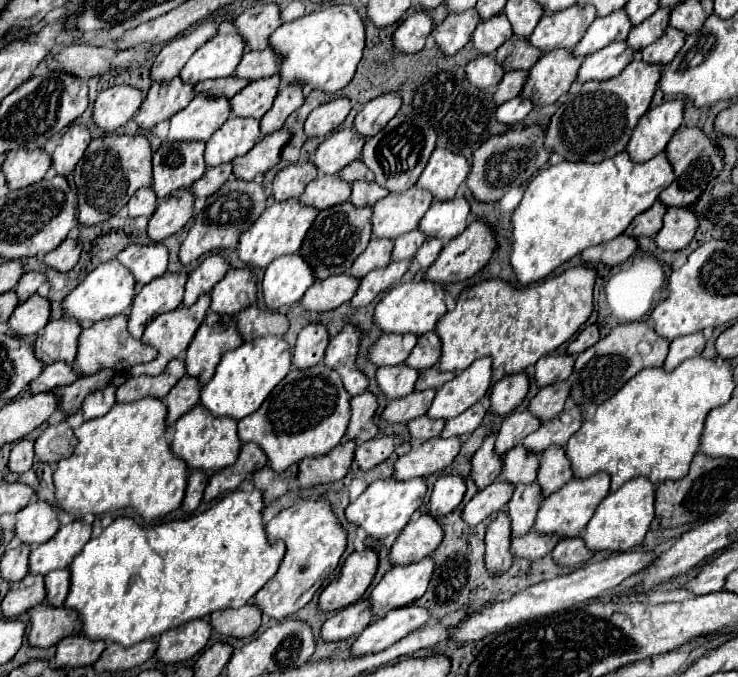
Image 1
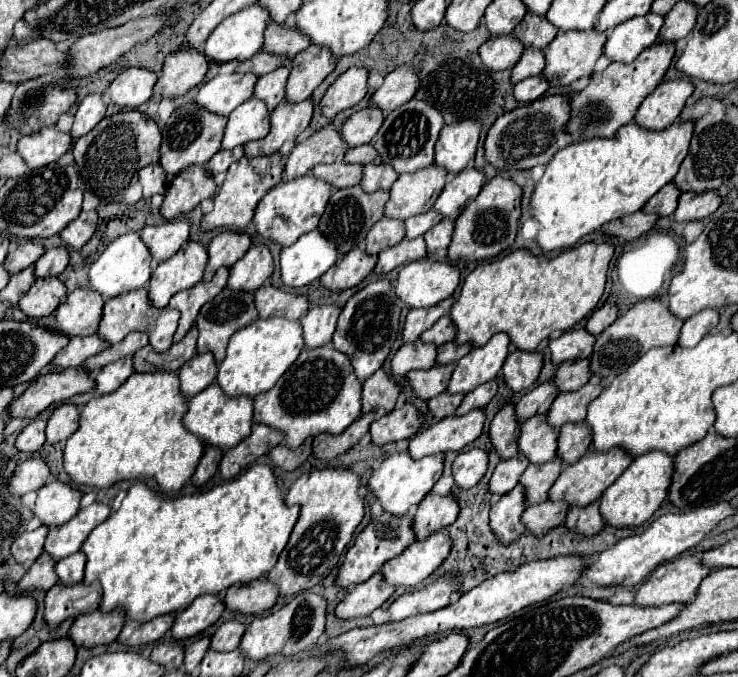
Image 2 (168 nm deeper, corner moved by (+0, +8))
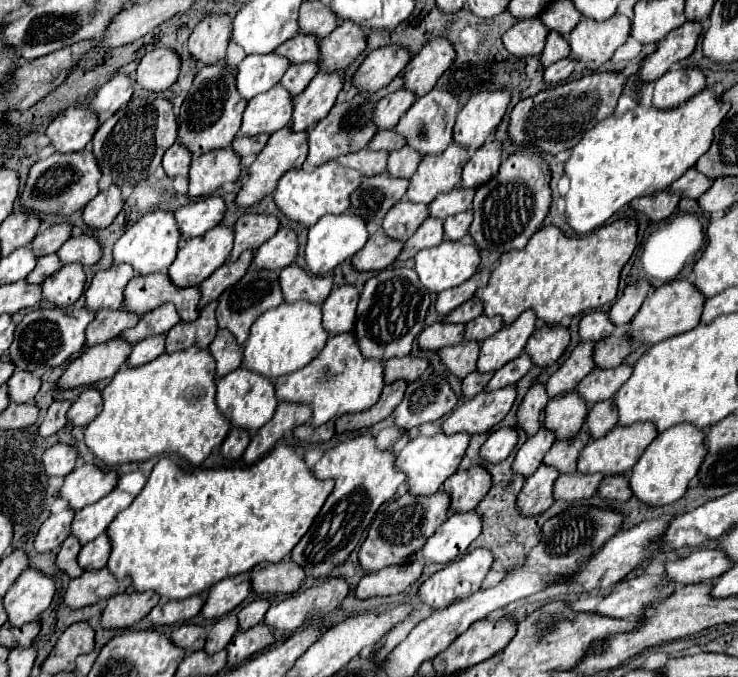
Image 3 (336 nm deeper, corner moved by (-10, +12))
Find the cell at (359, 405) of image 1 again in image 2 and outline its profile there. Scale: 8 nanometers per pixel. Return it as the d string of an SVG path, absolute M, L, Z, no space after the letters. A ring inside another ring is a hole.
M382 368L376 370L370 378L364 380L364 390L362 390L362 412L378 410L378 416L390 412L396 404L396 398L400 396L402 386L390 378Z

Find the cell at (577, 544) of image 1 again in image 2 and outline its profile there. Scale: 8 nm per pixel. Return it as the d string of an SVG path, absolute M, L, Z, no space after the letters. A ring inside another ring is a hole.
M598 500L590 502L588 506L572 506L566 516L566 526L584 536L598 534L604 526L604 520L598 508Z

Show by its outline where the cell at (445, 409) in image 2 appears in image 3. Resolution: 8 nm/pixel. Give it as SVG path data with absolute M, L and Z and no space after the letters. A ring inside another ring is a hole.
M480 372L468 374L462 380L462 398L472 398L472 396L480 394L490 378L492 378L492 374L480 374Z

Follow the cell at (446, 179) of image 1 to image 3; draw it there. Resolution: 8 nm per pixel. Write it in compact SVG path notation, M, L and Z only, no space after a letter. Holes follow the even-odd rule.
M480 92L460 110L454 126L454 142L468 152L476 152L490 132L502 122L510 104L510 92Z

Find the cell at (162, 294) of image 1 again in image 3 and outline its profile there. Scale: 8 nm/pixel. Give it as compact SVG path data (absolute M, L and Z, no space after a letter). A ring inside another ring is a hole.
M220 224L204 236L186 240L180 246L174 264L168 268L170 282L178 288L198 286L226 262L232 250L232 240L234 230Z

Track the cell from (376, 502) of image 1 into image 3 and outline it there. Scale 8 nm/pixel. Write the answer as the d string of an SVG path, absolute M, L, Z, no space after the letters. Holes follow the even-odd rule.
M438 432L430 438L418 436L418 438L410 440L402 448L402 452L396 456L396 468L400 472L404 472L406 480L408 480L408 492L414 496L428 496L428 494L438 492L442 482L458 470L458 464L466 452L468 440L470 440L470 436L464 432L454 434L454 436L444 436L442 432Z

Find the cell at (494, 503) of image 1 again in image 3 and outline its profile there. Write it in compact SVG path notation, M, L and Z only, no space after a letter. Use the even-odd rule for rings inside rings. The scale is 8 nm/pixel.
M540 428L540 432L528 438L524 446L518 450L514 464L512 464L512 472L524 478L532 476L532 472L542 464L542 458L546 456L552 444L554 444L554 434L548 432L546 428Z

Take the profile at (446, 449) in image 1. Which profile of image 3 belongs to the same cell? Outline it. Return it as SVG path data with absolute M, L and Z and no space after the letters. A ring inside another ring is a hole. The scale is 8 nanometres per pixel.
M514 386L500 388L494 392L480 392L478 396L462 402L444 422L442 432L452 436L466 432L468 436L490 432L512 408L516 400Z

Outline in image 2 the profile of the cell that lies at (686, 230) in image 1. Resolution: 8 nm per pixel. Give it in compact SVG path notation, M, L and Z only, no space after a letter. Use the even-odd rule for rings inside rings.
M716 190L710 192L684 192L678 200L678 208L674 212L674 218L678 222L690 222L690 220L702 220L706 216L710 216L712 212L718 210L720 206L720 196Z

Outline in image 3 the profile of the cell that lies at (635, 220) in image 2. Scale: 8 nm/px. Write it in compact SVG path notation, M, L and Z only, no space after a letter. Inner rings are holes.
M658 192L654 196L642 196L638 200L632 200L630 208L644 214L650 222L662 222L670 218L678 202L680 202L680 196L670 194L670 192Z

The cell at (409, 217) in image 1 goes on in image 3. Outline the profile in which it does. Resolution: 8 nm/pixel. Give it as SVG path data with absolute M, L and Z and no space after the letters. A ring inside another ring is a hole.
M454 142L438 156L424 156L416 174L410 178L406 198L410 202L430 204L438 194L452 192L460 186L462 166L468 160L470 152L466 148L458 148Z

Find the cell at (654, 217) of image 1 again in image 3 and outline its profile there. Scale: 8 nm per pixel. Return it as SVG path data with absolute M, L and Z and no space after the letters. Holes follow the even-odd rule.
M690 168L690 172L686 172L682 178L678 178L676 184L672 184L668 190L672 194L678 194L680 198L692 198L692 200L696 200L710 186L712 186L712 180L710 178L706 178L704 174L696 172L694 168Z

